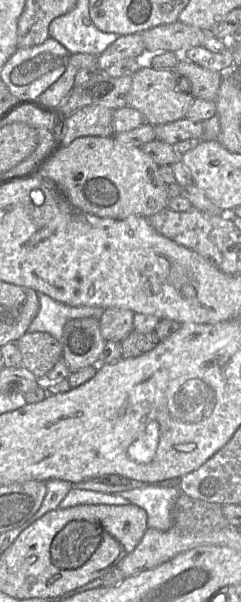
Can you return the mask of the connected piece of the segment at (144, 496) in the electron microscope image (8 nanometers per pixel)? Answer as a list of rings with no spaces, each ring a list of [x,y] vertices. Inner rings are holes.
[[[151,484],[144,488],[134,488],[129,491],[123,491],[120,493],[112,493],[112,494],[119,494],[120,496],[128,499],[132,504],[135,504],[142,509],[144,509],[147,513],[147,527],[156,529],[159,531],[167,531],[172,527],[172,506],[176,499],[179,497],[181,491],[179,487],[165,487],[158,484]]]

